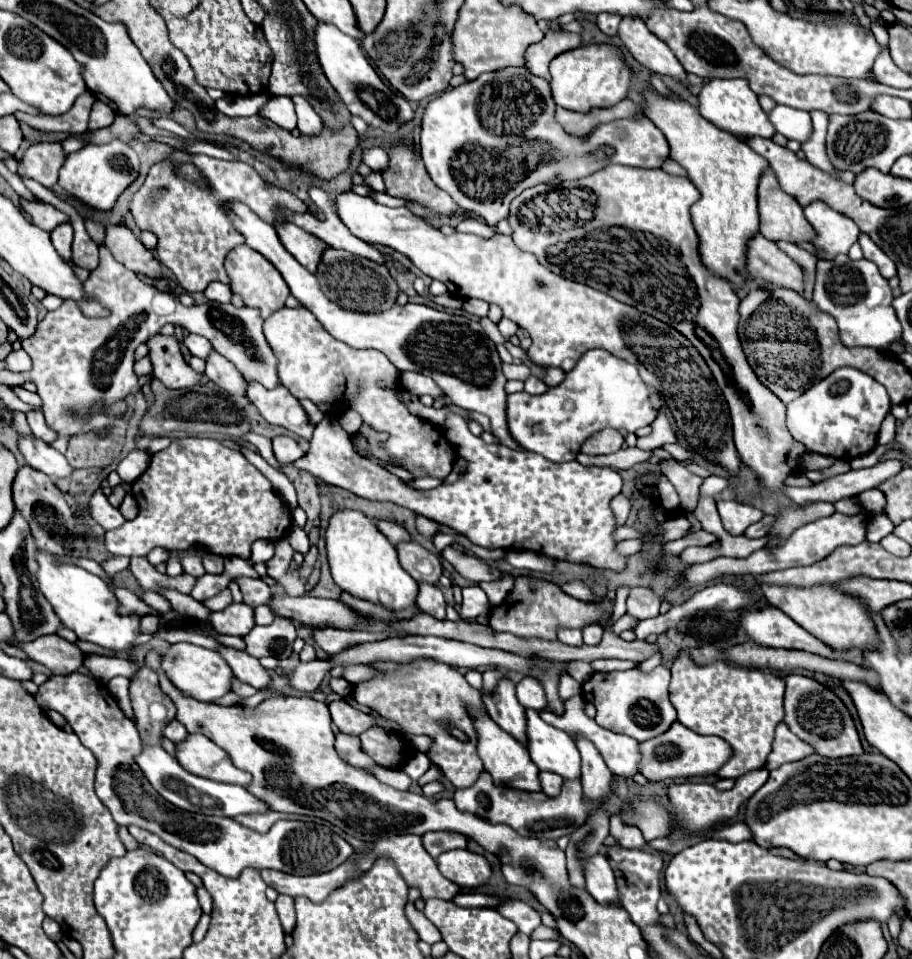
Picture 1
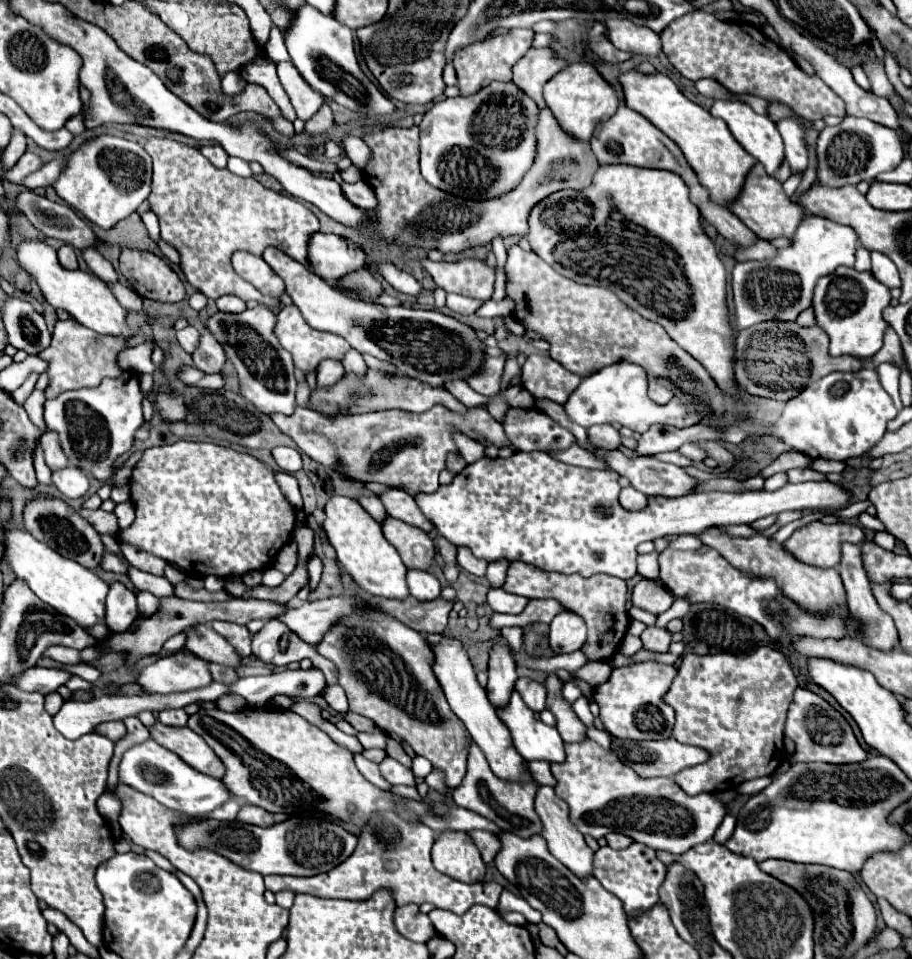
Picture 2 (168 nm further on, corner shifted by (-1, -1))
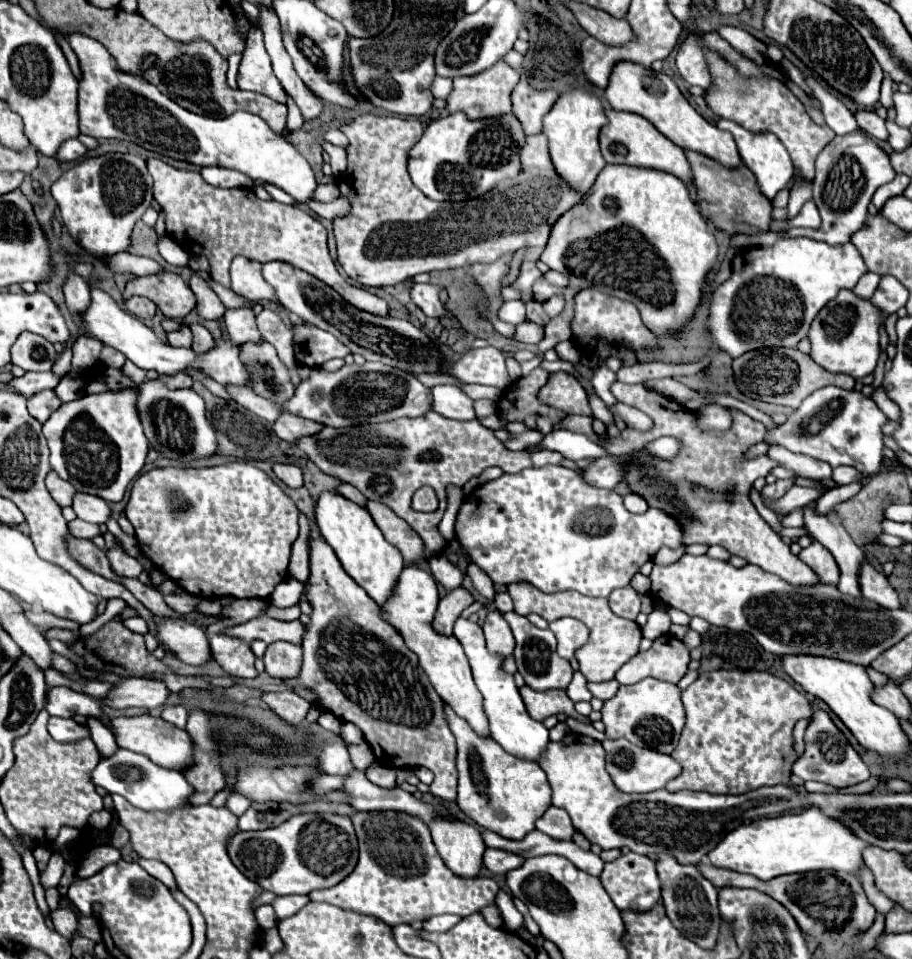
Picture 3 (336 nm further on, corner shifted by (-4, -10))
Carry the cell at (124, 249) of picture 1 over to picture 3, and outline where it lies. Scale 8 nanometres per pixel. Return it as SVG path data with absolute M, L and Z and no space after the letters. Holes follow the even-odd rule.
M166 270L132 278L124 290L124 298L128 296L146 296L166 318L176 320L182 320L196 306L196 298L190 286L178 274Z

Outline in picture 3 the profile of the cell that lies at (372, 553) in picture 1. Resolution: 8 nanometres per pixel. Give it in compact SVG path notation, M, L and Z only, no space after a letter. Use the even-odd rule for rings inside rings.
M324 492L316 502L316 524L354 582L360 584L378 604L384 604L392 596L404 564L400 550L384 540L368 510L360 510L360 506L348 502L348 498L344 498L342 494Z

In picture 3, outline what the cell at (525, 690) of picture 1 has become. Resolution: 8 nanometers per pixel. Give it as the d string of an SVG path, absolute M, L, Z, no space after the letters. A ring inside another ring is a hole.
M522 686L520 688L520 694L522 694L522 700L526 704L526 710L532 718L536 720L544 720L552 714L558 714L558 712L564 712L564 714L570 714L570 716L578 716L578 712L574 710L574 702L566 696L564 690L546 690L546 692L536 692L532 690L530 686Z

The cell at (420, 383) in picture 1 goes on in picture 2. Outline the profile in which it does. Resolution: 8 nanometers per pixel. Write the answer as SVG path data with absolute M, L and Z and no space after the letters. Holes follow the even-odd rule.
M543 451L537 453L513 453L509 459L483 457L473 465L467 465L451 485L441 485L437 493L419 493L415 497L421 511L435 523L437 531L457 547L469 547L471 553L485 561L523 561L543 571L555 571L563 575L579 573L591 577L593 573L605 573L619 579L631 579L637 573L637 545L643 541L655 541L669 535L695 535L707 527L723 525L751 525L753 521L777 515L781 511L815 511L835 509L849 501L849 493L831 481L821 483L795 483L785 485L779 491L743 491L743 493L693 493L677 499L649 497L649 503L641 511L627 511L619 503L619 475L615 471L597 471L555 461Z

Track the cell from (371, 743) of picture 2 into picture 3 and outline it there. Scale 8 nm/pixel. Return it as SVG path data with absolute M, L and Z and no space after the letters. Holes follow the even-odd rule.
M323 711L318 719L318 723L326 730L332 731L333 733L339 735L342 721L330 712Z

